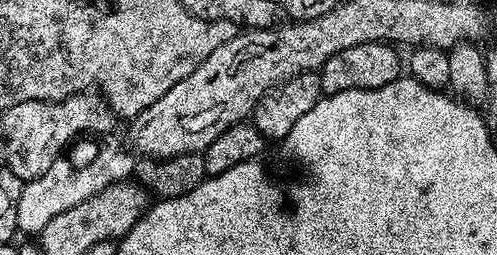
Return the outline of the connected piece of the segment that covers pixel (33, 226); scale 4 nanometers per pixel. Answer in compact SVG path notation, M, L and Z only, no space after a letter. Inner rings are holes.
M99 148L94 154L98 156L99 164L93 164L87 160L82 168L75 172L74 166L67 161L67 158L61 158L57 162L53 162L53 166L49 166L49 170L45 170L45 174L41 174L36 180L24 183L21 202L17 205L17 226L20 233L39 234L53 218L57 217L57 214L72 209L82 200L96 196L102 191L103 180L107 180L107 176L111 176L111 172L115 172L115 168L111 168L111 160L119 160L119 152L105 152Z

